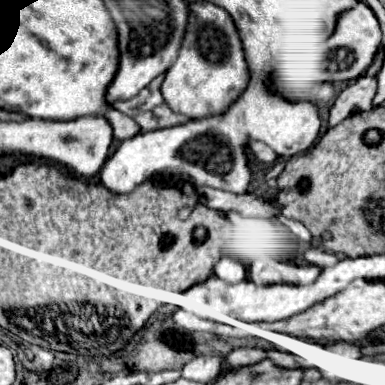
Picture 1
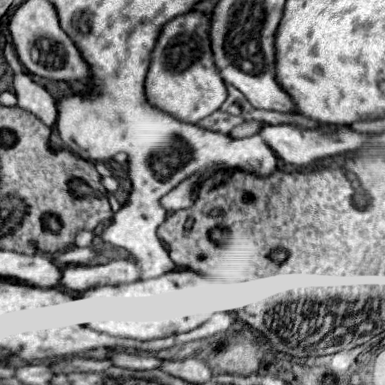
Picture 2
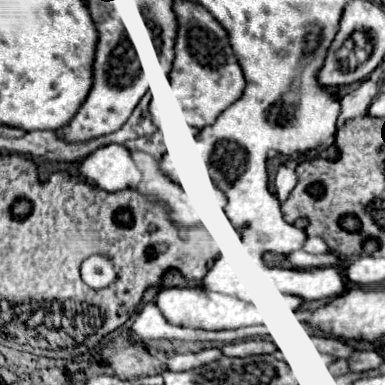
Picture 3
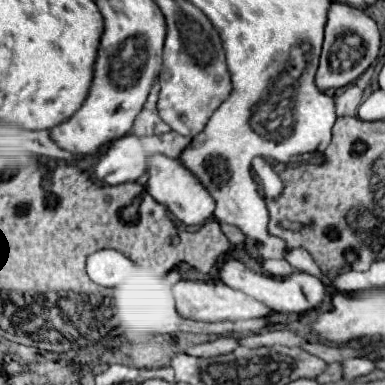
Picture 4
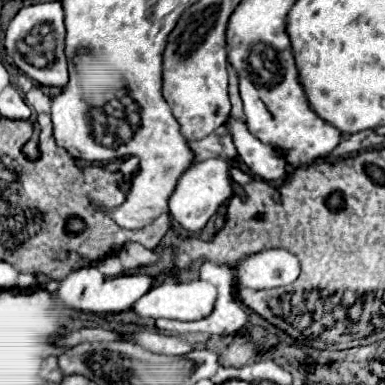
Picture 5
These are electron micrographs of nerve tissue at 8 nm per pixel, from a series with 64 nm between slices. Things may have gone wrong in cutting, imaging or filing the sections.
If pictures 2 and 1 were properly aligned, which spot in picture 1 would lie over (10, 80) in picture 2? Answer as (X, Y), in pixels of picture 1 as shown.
(377, 86)

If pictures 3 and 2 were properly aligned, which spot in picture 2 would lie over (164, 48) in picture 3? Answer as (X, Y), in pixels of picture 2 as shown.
(228, 52)

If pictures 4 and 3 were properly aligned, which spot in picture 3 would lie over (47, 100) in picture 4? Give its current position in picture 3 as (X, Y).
(41, 103)

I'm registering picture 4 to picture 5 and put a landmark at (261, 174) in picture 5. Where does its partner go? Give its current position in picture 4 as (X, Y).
(123, 174)

